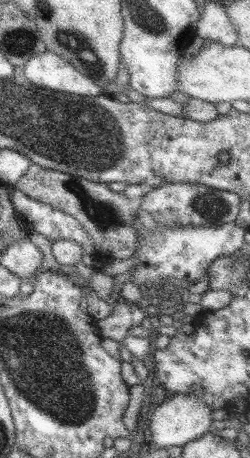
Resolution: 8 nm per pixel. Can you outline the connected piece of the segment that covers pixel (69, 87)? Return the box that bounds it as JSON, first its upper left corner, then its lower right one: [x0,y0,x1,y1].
[20,50,103,97]

